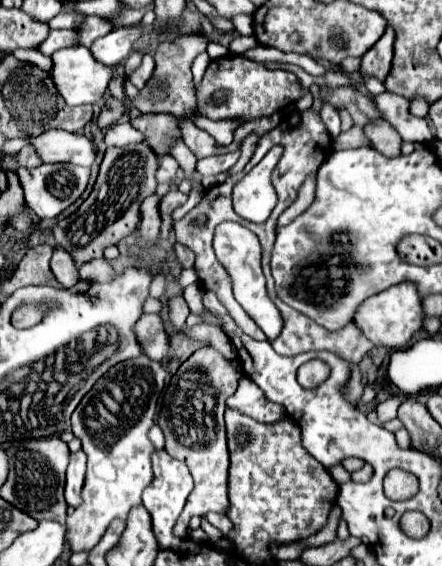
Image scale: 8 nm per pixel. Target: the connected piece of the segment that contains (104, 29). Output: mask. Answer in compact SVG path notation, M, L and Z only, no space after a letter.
M87 17L85 23L77 29L79 31L79 43L89 47L97 37L103 37L111 31L113 25L106 19L101 17Z

